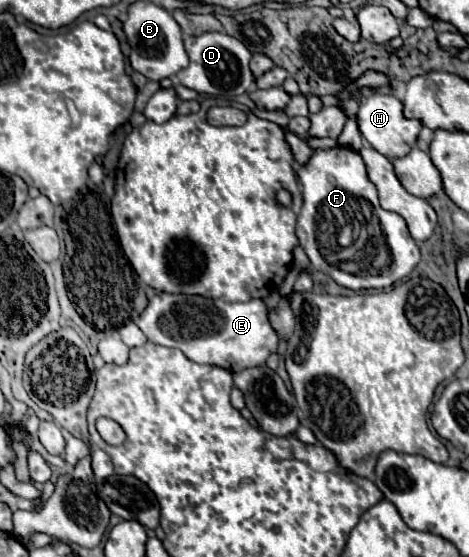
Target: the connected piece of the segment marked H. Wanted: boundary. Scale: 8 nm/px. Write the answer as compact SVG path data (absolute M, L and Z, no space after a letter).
M372 94L366 96L360 102L358 114L356 114L356 122L358 122L358 130L362 132L364 140L370 142L370 146L384 154L386 158L402 158L410 152L412 146L416 146L416 136L422 130L422 124L418 120L406 120L402 116L402 102L398 98L394 98L392 94Z

